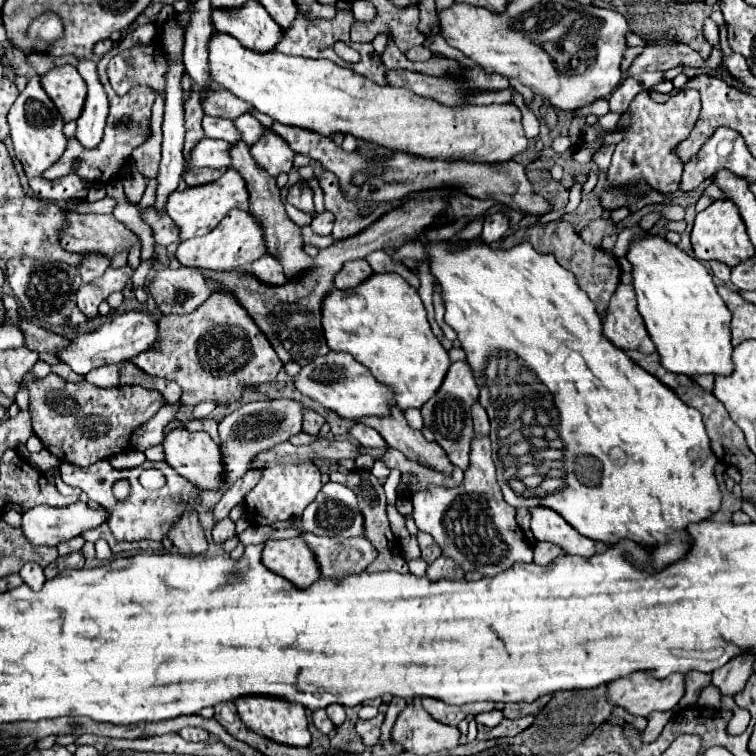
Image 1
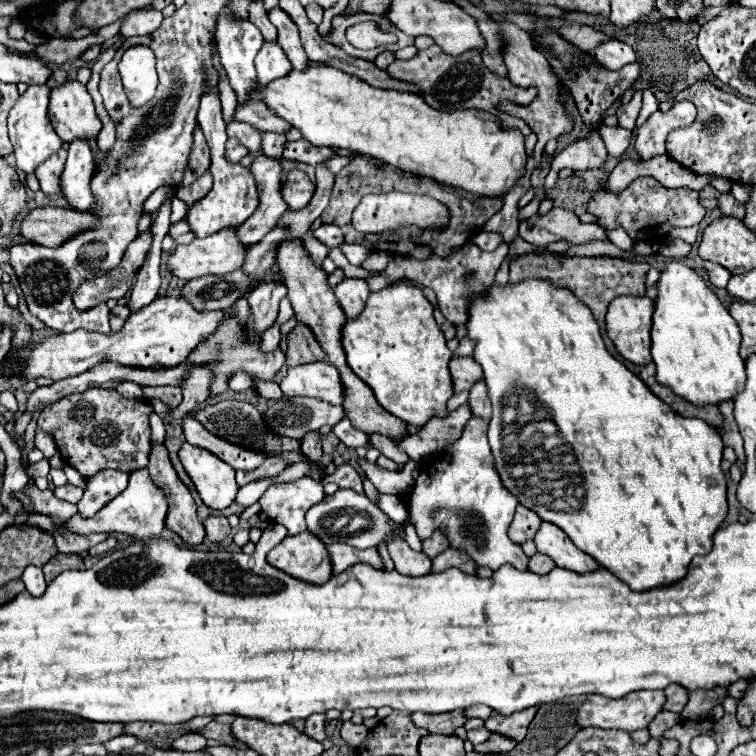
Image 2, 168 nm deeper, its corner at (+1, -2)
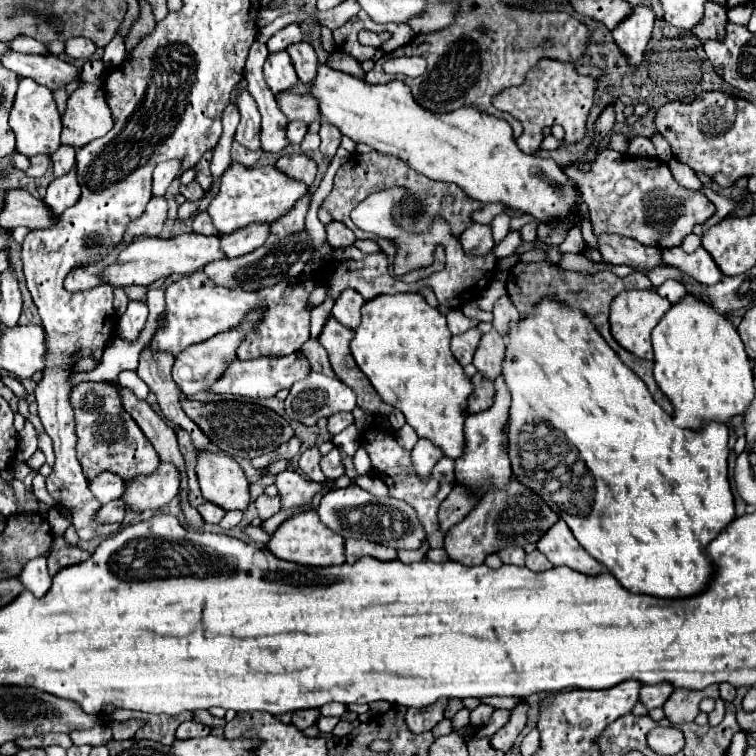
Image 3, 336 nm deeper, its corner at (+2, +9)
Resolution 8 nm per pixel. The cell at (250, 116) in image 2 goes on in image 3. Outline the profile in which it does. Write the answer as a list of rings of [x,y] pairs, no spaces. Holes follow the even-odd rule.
[[[284,91],[284,93],[276,95],[276,103],[278,103],[280,111],[288,117],[288,121],[312,123],[312,121],[320,119],[318,117],[318,103],[314,101],[314,97]]]

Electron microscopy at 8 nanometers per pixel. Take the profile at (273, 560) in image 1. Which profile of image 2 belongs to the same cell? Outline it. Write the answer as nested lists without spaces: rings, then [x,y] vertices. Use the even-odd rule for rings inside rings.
[[[311,532],[285,536],[269,554],[267,562],[303,582],[325,584],[331,572],[331,556],[327,546]]]

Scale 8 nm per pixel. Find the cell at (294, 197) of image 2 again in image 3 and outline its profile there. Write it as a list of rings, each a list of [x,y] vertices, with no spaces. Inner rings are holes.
[[[290,153],[290,155],[282,155],[276,163],[276,167],[288,175],[290,179],[296,179],[296,181],[302,181],[306,183],[308,187],[314,183],[314,177],[316,177],[316,163],[304,155],[304,153]]]

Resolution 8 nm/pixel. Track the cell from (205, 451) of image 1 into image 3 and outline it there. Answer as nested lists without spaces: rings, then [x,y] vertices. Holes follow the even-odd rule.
[[[202,451],[196,459],[196,473],[206,501],[212,501],[226,511],[244,511],[248,507],[250,483],[232,457]]]

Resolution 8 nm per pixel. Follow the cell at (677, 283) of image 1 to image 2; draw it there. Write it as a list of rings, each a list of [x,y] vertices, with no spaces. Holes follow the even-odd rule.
[[[667,262],[661,278],[657,282],[659,296],[655,300],[653,330],[651,330],[651,356],[657,366],[659,384],[671,388],[677,396],[691,402],[693,406],[719,406],[725,400],[733,400],[745,388],[745,360],[739,356],[741,332],[719,302],[715,292],[697,276],[695,270],[687,268],[683,262]]]

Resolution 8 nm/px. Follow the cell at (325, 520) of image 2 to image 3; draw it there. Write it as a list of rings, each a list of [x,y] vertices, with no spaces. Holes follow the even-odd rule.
[[[354,483],[344,489],[334,489],[326,493],[320,499],[316,513],[326,527],[342,535],[344,539],[368,539],[394,549],[418,549],[420,543],[426,539],[426,533],[422,531],[422,525],[414,517],[414,509],[410,509],[410,505],[394,497],[374,497]]]

